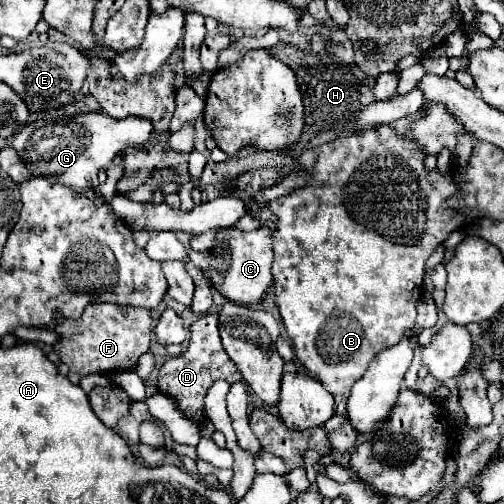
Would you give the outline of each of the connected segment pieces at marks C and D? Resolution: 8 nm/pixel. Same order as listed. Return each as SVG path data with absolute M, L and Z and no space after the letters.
M261 227L255 231L241 231L241 229L221 229L213 241L213 255L219 259L229 261L227 271L207 269L211 287L241 305L259 305L267 291L273 287L275 279L271 275L271 263L273 263L273 231L269 227Z
M209 313L191 325L191 337L189 337L187 349L181 355L171 357L163 363L163 367L159 369L157 387L177 403L179 411L185 417L201 425L205 423L205 413L203 413L205 393L217 379L225 379L227 383L237 383L241 381L241 371L237 371L237 367L229 363L229 355L225 355L225 349L221 347L219 329L217 329L217 313Z

